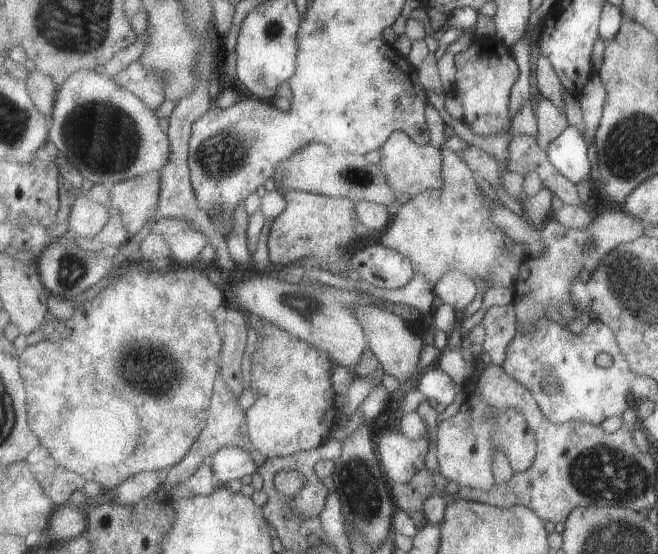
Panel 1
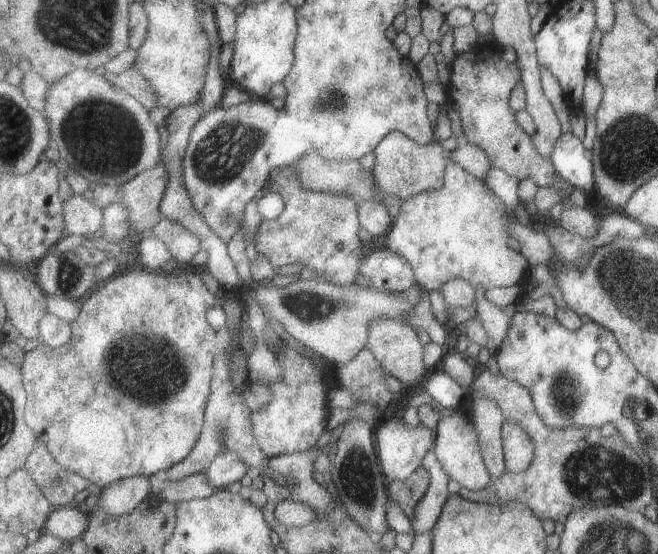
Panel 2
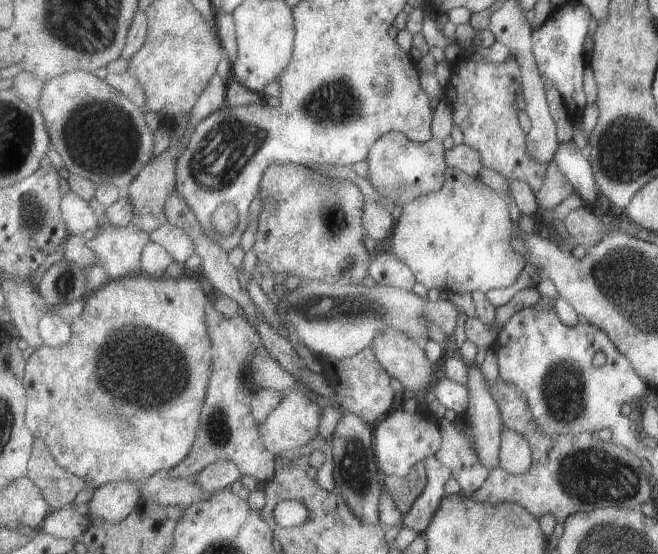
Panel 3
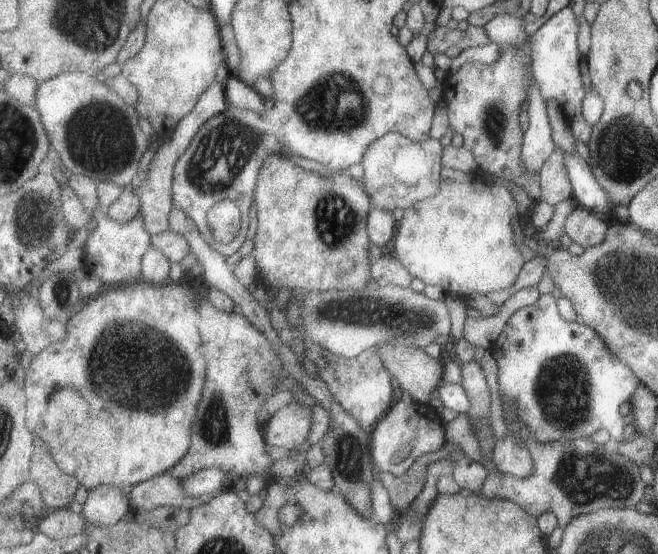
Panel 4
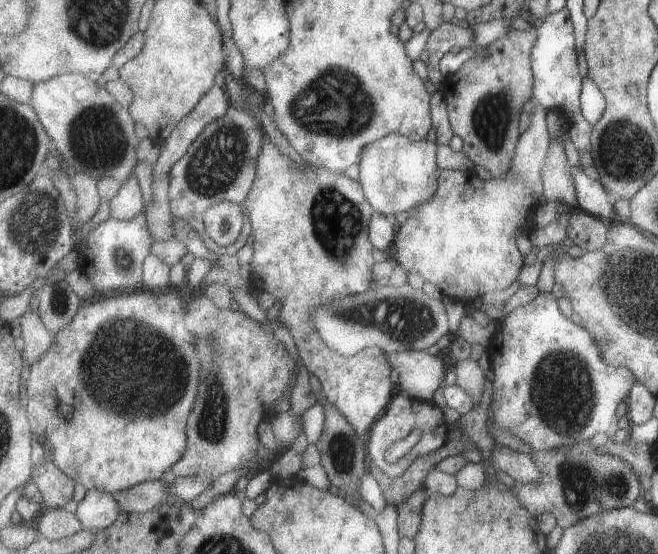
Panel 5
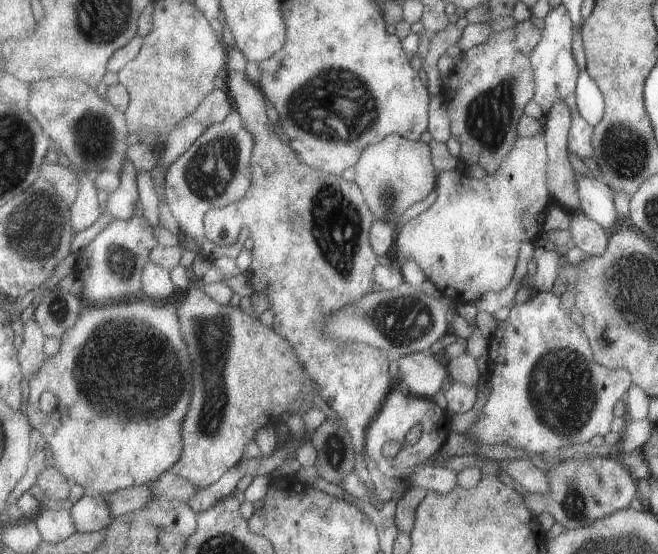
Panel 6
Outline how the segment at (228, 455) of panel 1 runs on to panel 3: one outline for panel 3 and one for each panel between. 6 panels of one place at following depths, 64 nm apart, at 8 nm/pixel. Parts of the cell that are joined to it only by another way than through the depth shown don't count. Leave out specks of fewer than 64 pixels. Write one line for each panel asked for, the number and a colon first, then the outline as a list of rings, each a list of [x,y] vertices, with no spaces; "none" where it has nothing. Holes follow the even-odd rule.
2: [[[225,452],[225,454],[219,454],[215,458],[215,464],[211,464],[211,468],[207,468],[205,474],[207,474],[209,482],[217,490],[225,490],[233,482],[243,482],[243,478],[249,476],[249,474],[253,474],[253,472],[243,462],[243,458],[239,458],[239,454]]]
3: [[[219,460],[217,464],[205,468],[197,476],[197,484],[205,492],[217,494],[217,492],[221,492],[225,488],[231,488],[231,484],[237,482],[237,480],[241,480],[241,478],[243,478],[243,472],[239,470],[239,466],[235,462]]]

